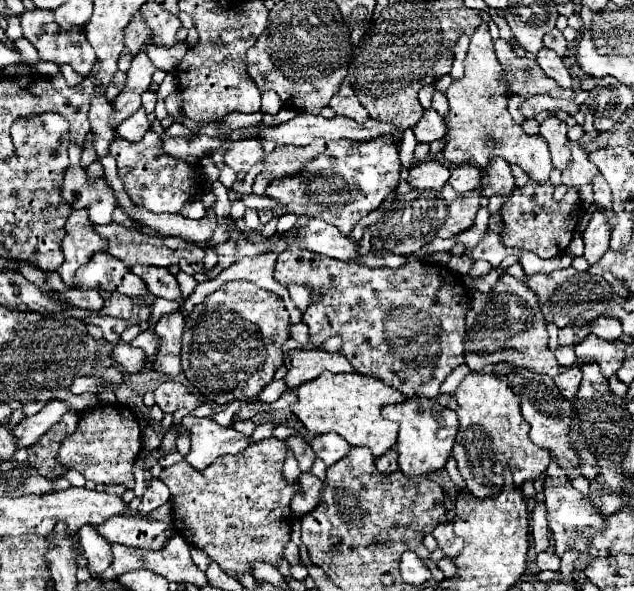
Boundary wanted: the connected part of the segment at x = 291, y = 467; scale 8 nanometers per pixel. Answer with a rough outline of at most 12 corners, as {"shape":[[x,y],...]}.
{"shape":[[287,449],[282,470],[285,483],[295,483],[295,473],[301,473],[297,461]]}

